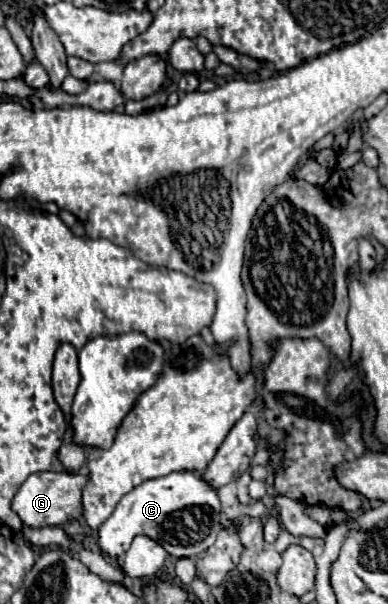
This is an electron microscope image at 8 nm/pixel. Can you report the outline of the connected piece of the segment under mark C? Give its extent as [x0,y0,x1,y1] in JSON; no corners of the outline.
[98,471,220,557]

